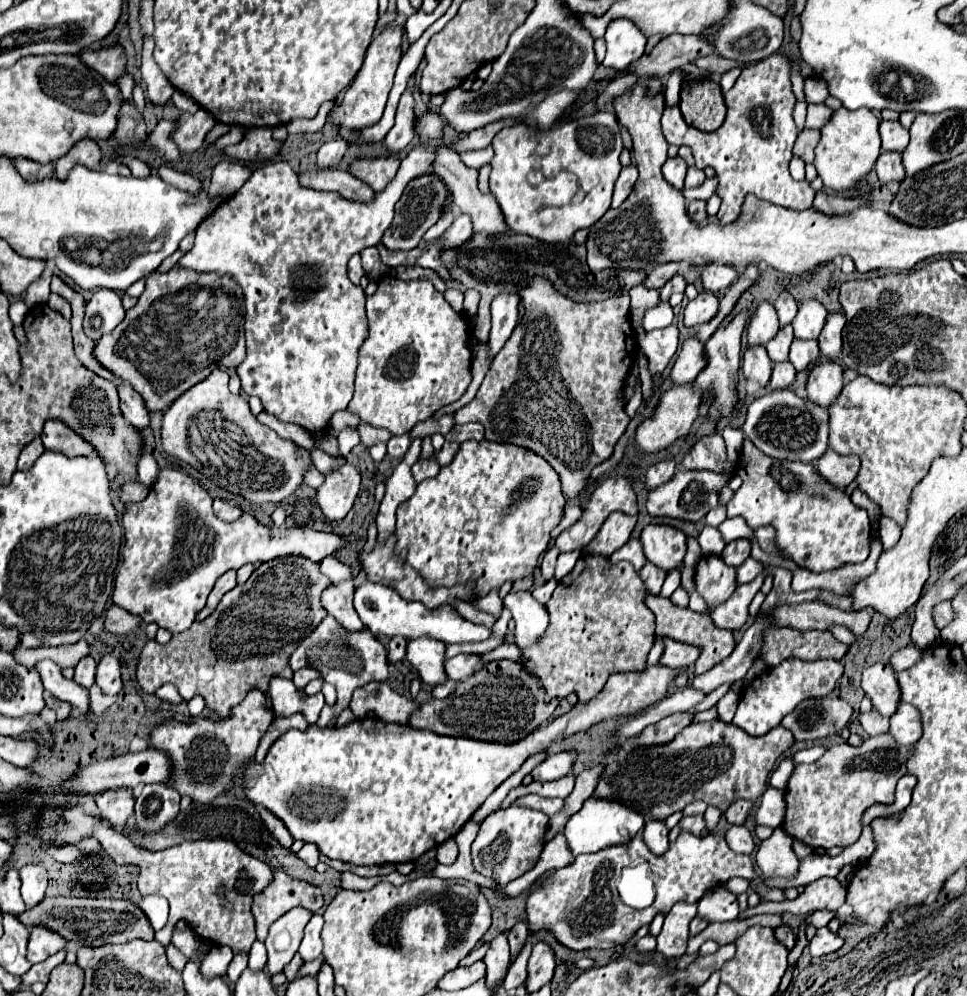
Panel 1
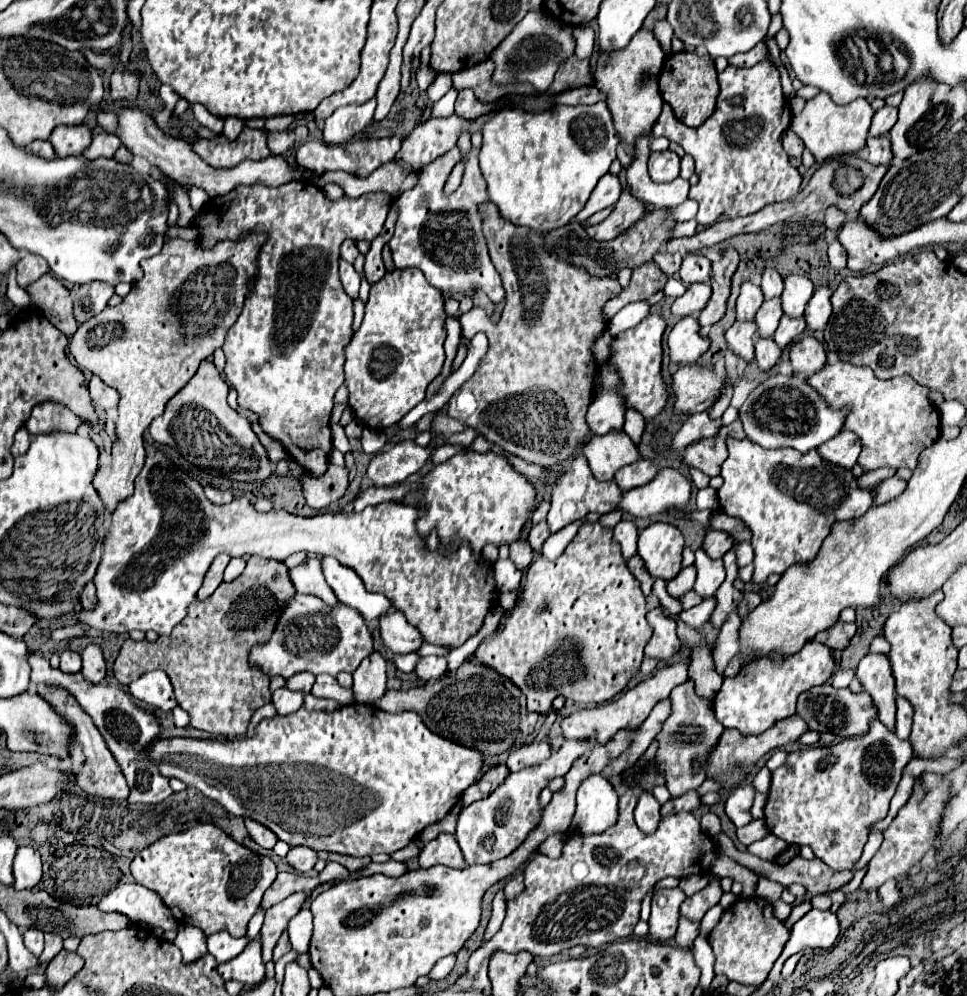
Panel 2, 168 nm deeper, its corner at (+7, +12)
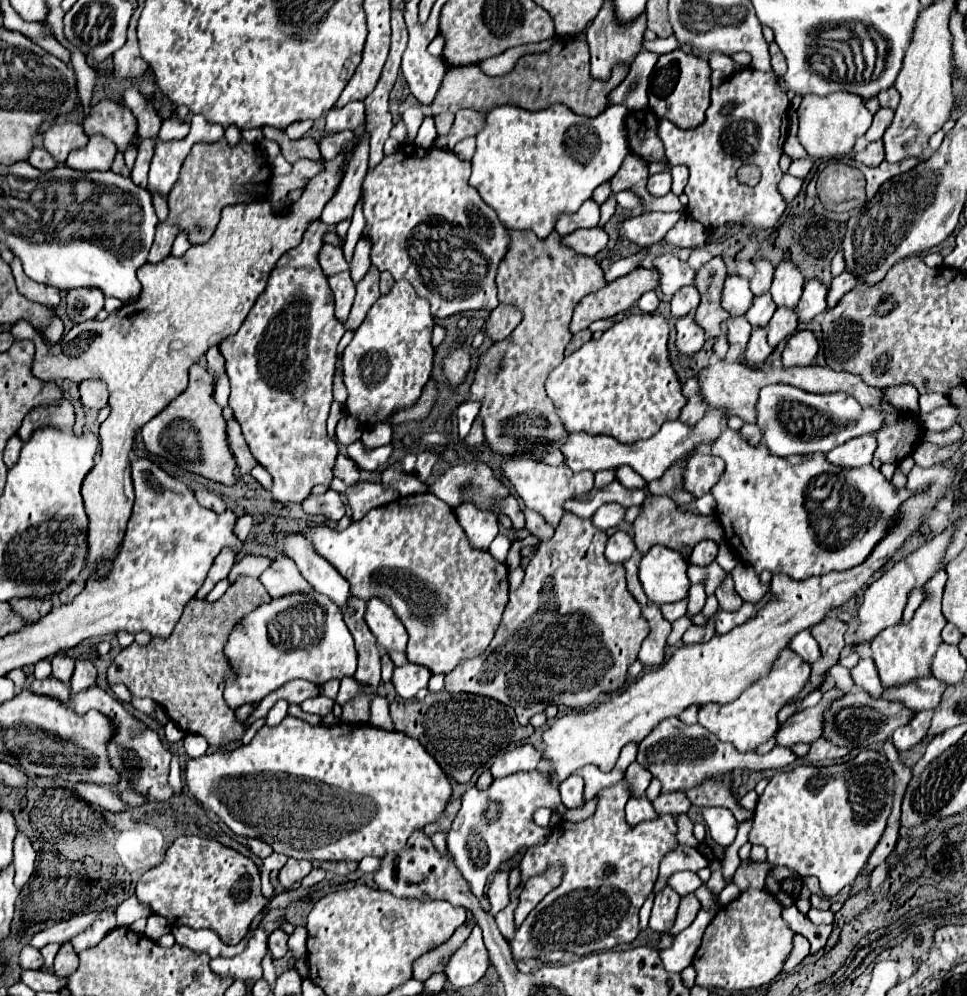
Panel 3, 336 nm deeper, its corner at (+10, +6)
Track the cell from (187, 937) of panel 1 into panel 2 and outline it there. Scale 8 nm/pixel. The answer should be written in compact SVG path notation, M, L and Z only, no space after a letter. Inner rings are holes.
M138 883L118 885L98 903L98 907L104 911L124 913L132 921L150 923L164 931L178 927L172 911L164 905L164 901L160 901L160 897L152 893L152 889L144 889Z

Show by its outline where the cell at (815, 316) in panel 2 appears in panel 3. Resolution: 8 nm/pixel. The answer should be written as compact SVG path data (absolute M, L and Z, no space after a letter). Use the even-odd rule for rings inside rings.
M819 279L805 281L801 301L799 301L797 309L795 309L799 319L803 323L807 323L807 321L823 315L825 307L827 307L827 287Z

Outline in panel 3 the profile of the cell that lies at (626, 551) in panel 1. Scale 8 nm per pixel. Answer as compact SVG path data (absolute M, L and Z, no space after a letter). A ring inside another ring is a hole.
M617 531L615 535L609 537L607 541L607 549L605 549L605 557L611 563L623 563L625 559L629 559L635 551L635 543L633 539L625 533L625 531Z

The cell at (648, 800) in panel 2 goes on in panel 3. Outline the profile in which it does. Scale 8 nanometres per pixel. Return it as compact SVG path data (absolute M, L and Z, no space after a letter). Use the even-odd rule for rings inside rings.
M641 795L641 797L631 797L627 807L625 807L625 813L627 813L627 823L629 825L637 825L641 821L649 821L649 819L657 819L657 813L651 805L651 801Z

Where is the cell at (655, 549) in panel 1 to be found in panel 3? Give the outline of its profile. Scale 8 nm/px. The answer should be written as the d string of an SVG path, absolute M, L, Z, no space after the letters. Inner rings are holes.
M653 547L639 565L639 579L649 601L675 603L689 595L687 563L685 559L667 547Z

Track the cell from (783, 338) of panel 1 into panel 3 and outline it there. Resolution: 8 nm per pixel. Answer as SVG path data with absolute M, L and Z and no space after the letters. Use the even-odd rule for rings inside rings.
M769 293L757 295L757 297L753 297L753 303L751 303L749 311L745 313L745 317L753 327L765 327L769 323L769 319L773 317L775 309L777 309L777 305L773 303Z

